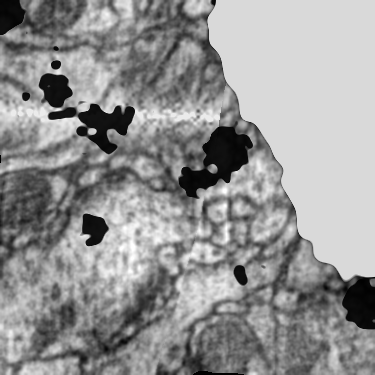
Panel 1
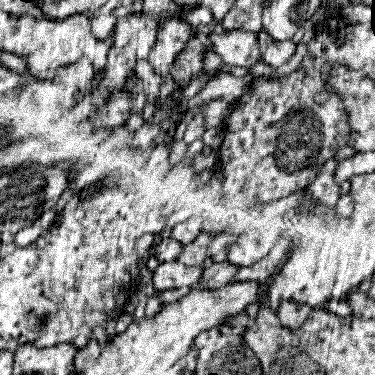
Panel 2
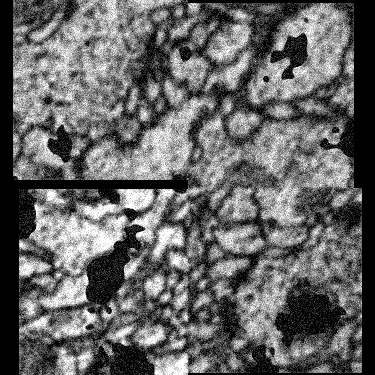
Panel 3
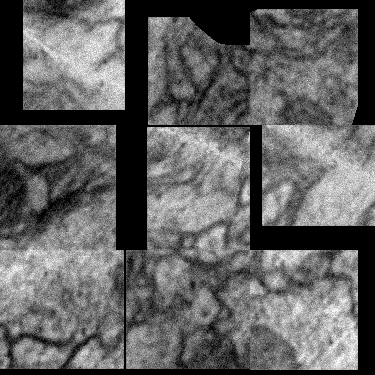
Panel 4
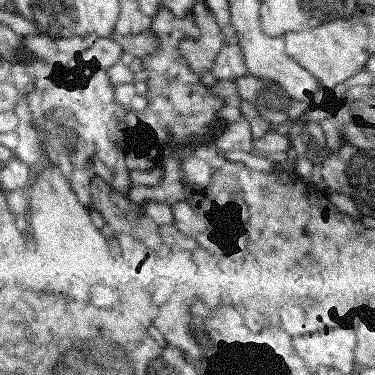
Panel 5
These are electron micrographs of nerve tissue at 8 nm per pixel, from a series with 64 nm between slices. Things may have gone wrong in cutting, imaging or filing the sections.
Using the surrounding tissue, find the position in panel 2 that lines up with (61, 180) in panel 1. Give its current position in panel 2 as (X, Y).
(58, 176)

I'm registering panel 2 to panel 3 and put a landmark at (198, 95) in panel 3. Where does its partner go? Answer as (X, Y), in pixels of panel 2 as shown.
(222, 291)

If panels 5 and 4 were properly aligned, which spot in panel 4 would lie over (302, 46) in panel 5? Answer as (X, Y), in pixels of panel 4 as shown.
(100, 39)

